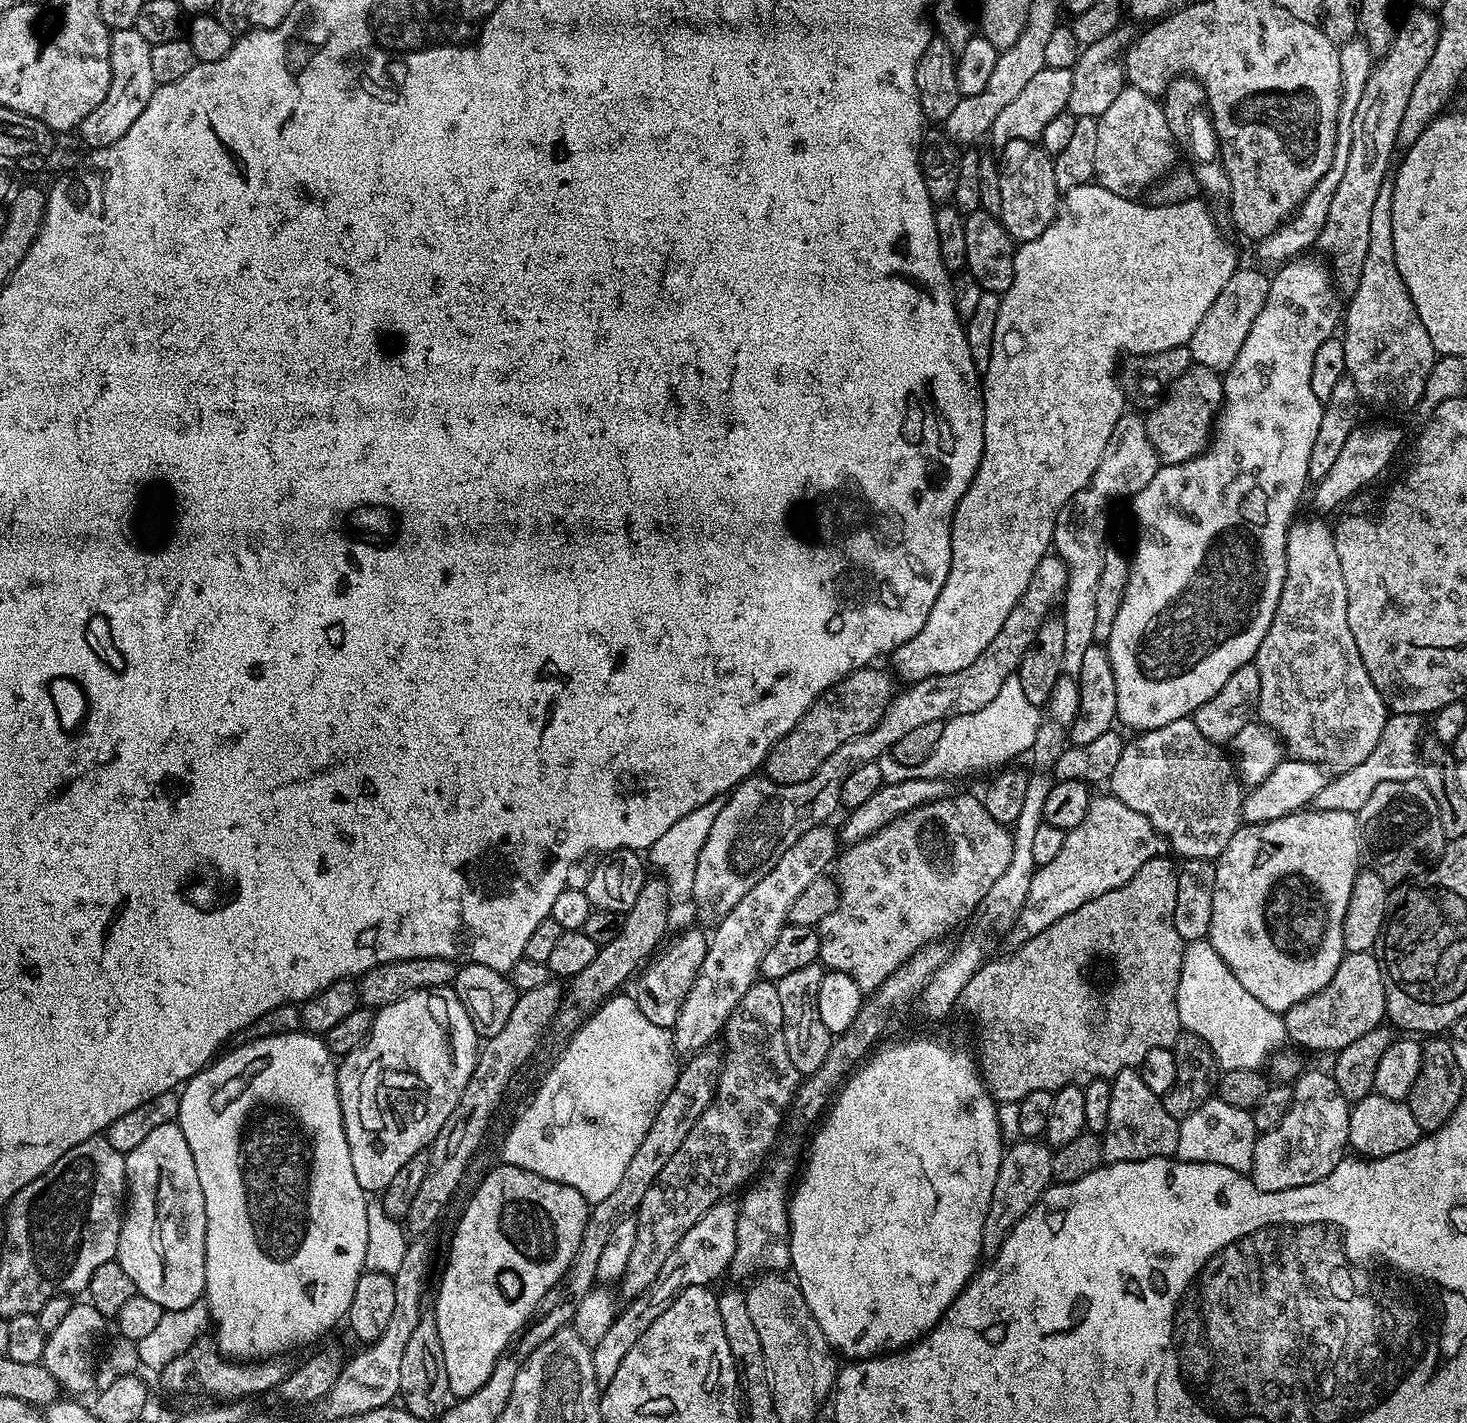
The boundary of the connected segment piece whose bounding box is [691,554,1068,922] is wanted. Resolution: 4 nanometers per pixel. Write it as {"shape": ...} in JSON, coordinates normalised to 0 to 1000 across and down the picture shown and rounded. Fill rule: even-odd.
{"shape":[[[719,389],[712,391],[702,406],[702,412],[699,412],[691,429],[688,429],[688,434],[683,437],[683,443],[680,443],[678,451],[675,451],[658,471],[635,475],[620,480],[617,486],[611,486],[600,508],[590,516],[585,516],[585,519],[579,519],[579,521],[571,524],[571,527],[569,527],[569,530],[566,530],[549,550],[529,551],[523,547],[511,547],[502,552],[496,557],[492,569],[489,569],[489,575],[487,575],[487,580],[484,580],[479,600],[476,600],[471,632],[480,638],[485,638],[483,644],[485,648],[489,648],[498,638],[503,637],[503,634],[506,634],[506,631],[509,631],[525,611],[528,611],[528,606],[530,606],[547,586],[566,577],[570,568],[573,567],[574,550],[577,550],[585,538],[599,535],[599,531],[607,527],[612,519],[631,507],[664,502],[664,499],[675,496],[680,485],[683,485],[683,479],[693,474],[699,457],[706,450],[712,436],[715,435],[716,430],[714,429],[725,422],[727,412],[727,396]]]}

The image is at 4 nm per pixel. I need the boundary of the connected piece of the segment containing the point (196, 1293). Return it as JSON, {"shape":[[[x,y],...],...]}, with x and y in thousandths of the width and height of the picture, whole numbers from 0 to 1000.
{"shape":[[[118,788],[113,791],[108,791],[96,803],[91,805],[85,813],[87,831],[86,833],[86,851],[82,859],[82,869],[79,885],[82,886],[83,892],[89,895],[89,901],[91,901],[95,910],[102,912],[102,915],[108,915],[108,918],[112,922],[116,921],[125,921],[127,918],[132,918],[139,910],[140,904],[140,842],[138,842],[138,831],[135,831],[135,822],[132,819],[132,811],[130,811],[130,805],[127,805],[127,797],[124,797],[122,789]]]}

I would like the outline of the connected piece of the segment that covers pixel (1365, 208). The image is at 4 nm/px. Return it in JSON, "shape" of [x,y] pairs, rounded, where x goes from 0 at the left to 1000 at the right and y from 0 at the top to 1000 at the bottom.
{"shape":[[[965,8],[954,15],[952,26],[949,27],[945,38],[940,40],[928,63],[922,86],[920,111],[918,111],[915,128],[912,128],[912,134],[909,134],[907,150],[898,169],[898,174],[903,177],[902,179],[907,186],[909,199],[916,207],[924,204],[926,197],[928,195],[928,184],[934,170],[934,150],[937,148],[937,141],[939,140],[942,128],[947,126],[950,117],[949,109],[953,107],[953,86],[956,86],[956,80],[958,80],[958,74],[961,72],[961,65],[964,64],[969,49],[972,49],[972,44],[975,44],[978,34],[980,32],[981,13],[975,8]]]}

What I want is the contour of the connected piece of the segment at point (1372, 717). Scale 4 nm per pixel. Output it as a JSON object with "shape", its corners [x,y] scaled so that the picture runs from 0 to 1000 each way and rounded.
{"shape":[[[903,364],[886,365],[881,365],[878,371],[874,420],[871,420],[868,437],[866,437],[866,443],[863,443],[863,448],[860,448],[860,454],[856,457],[855,466],[858,477],[860,479],[856,500],[858,508],[870,515],[880,533],[915,541],[934,533],[937,524],[939,524],[939,519],[942,519],[942,510],[945,510],[948,501],[937,479],[934,479],[923,446],[920,446],[920,434],[918,434],[918,409],[915,409],[915,395],[912,395],[909,369],[905,368]]]}

